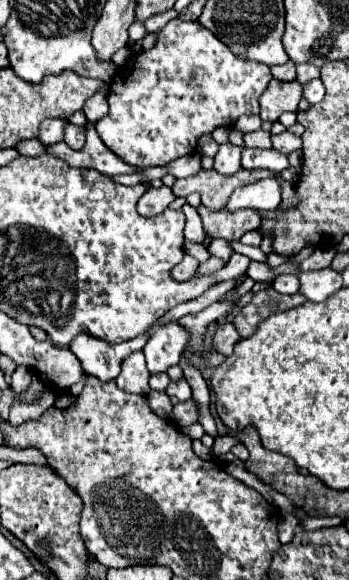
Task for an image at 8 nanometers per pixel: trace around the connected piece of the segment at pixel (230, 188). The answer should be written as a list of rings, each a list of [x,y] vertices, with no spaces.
[[[201,170],[201,174],[195,174],[193,178],[181,178],[171,188],[175,196],[189,196],[191,192],[201,194],[201,204],[217,212],[225,206],[225,200],[231,196],[235,189],[253,184],[263,178],[275,178],[275,172],[269,170],[239,170],[237,174],[223,176],[215,170]]]

